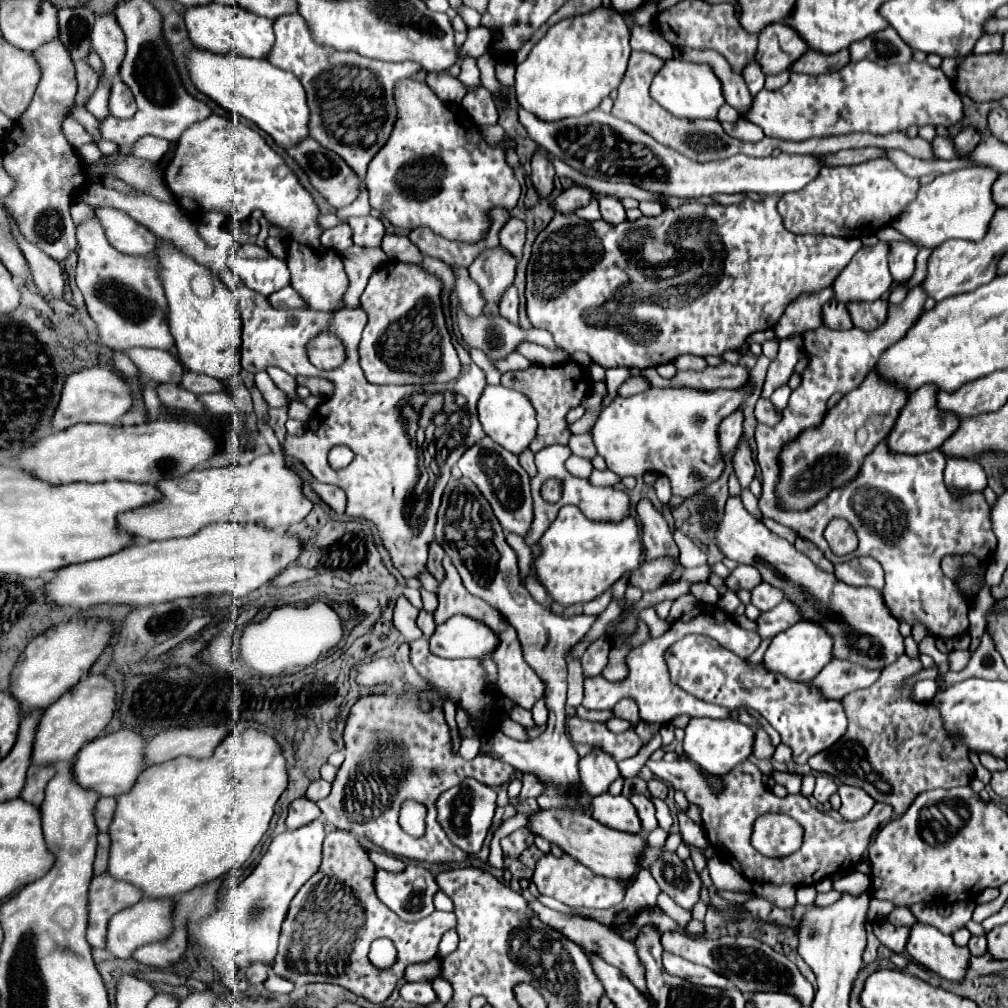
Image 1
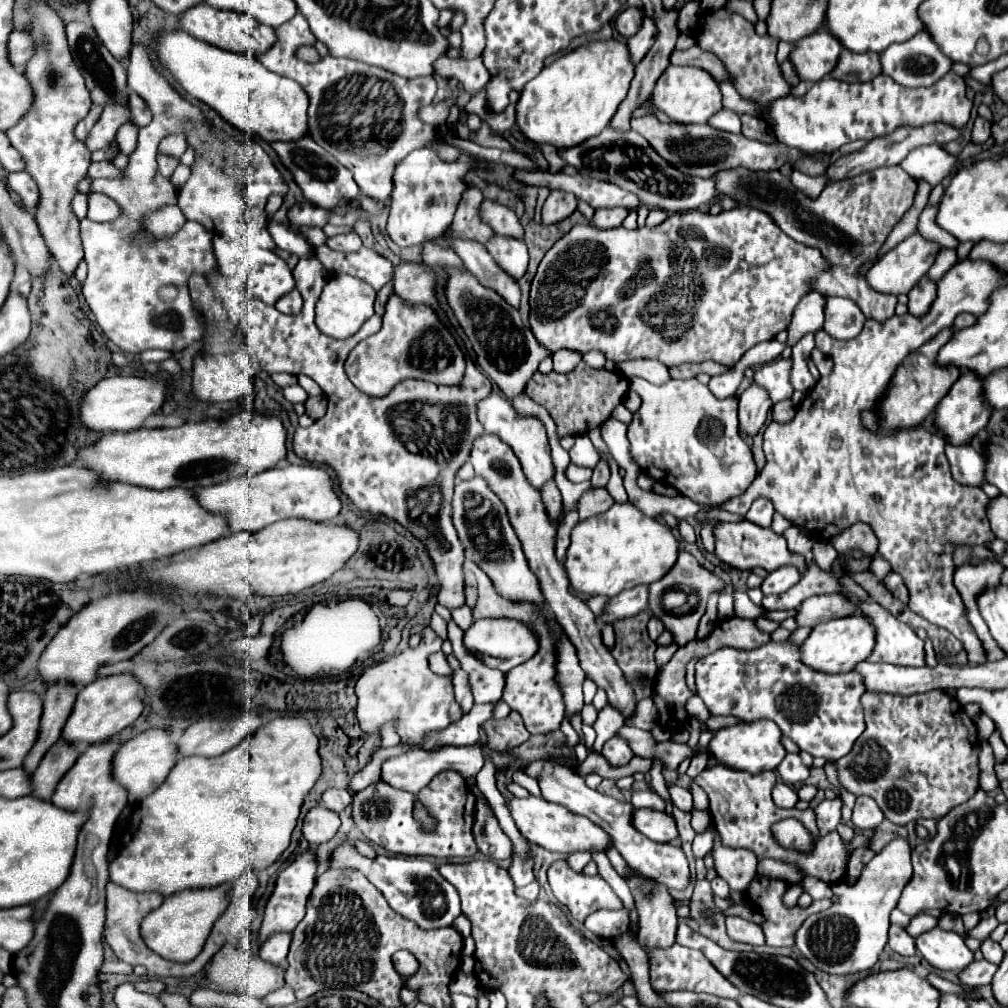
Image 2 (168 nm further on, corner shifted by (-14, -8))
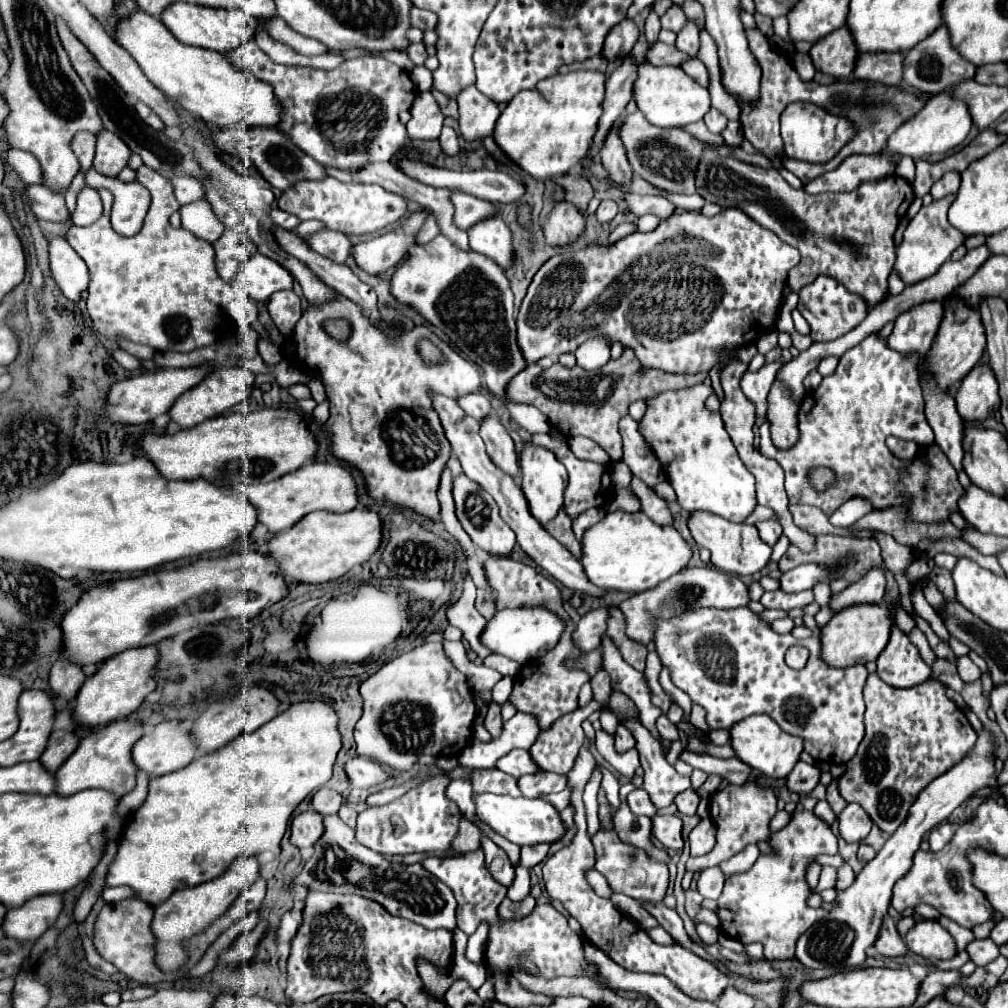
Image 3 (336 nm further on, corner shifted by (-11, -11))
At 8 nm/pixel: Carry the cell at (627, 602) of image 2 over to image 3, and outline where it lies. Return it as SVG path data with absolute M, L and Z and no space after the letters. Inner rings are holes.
M605 605L605 607L597 607L593 611L589 611L587 615L581 617L581 621L577 623L575 629L575 643L581 647L581 651L593 651L601 645L601 637L607 631L607 619L609 619L609 611L613 605Z

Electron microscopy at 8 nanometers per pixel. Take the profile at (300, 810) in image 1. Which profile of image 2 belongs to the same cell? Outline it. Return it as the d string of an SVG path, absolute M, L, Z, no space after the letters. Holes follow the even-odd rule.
M322 804L314 806L306 816L302 824L302 834L310 844L322 844L334 838L336 830L340 828L340 818L336 812L330 812Z

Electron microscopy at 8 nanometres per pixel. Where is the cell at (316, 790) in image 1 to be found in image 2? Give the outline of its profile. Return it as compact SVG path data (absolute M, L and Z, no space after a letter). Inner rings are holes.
M330 788L322 794L322 804L328 808L328 810L334 810L334 812L342 812L348 804L352 802L352 796L348 794L348 790L336 790L336 788Z

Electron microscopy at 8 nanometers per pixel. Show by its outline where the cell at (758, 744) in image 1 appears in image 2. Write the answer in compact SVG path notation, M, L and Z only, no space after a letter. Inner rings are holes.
M788 754L782 764L778 766L778 776L784 784L790 784L790 786L798 786L798 784L804 784L806 778L810 776L810 768L802 764L800 756L798 754Z

